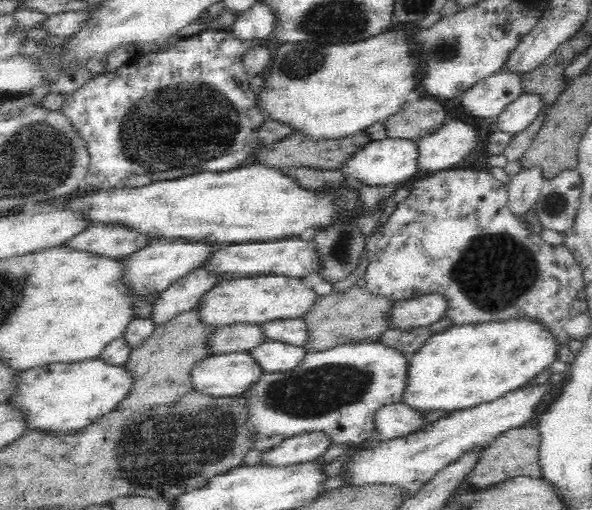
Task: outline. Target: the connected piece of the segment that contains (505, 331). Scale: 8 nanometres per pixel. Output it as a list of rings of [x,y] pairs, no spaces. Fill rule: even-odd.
[[[510,317],[506,320],[489,320],[478,321],[475,323],[466,323],[461,325],[451,325],[445,332],[434,334],[427,344],[422,346],[418,351],[414,352],[409,358],[409,380],[408,386],[406,386],[404,404],[414,406],[422,411],[443,411],[445,414],[450,414],[454,411],[467,410],[468,408],[474,408],[480,404],[492,402],[498,398],[502,398],[506,393],[512,392],[518,388],[528,385],[530,380],[534,380],[542,370],[546,370],[554,360],[557,359],[558,349],[561,343],[555,340],[554,334],[550,331],[550,328],[542,324],[538,319],[534,317]]]

